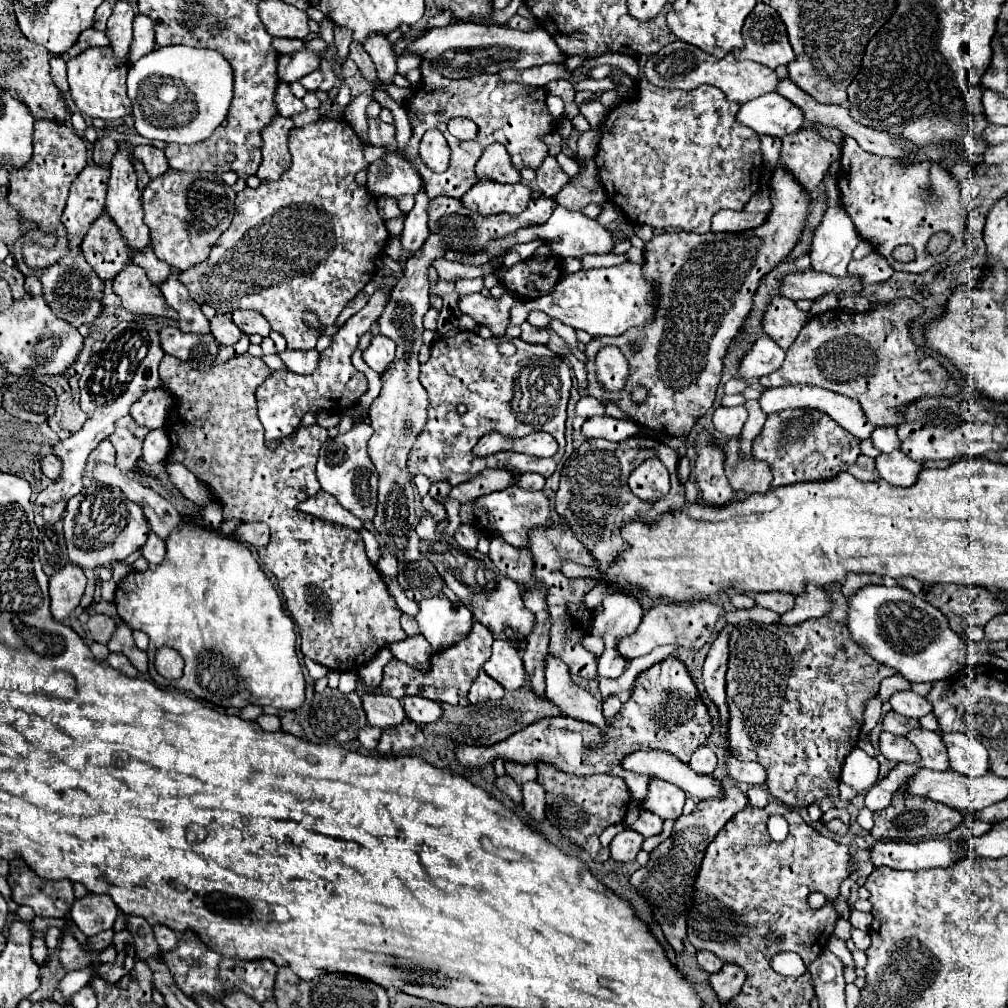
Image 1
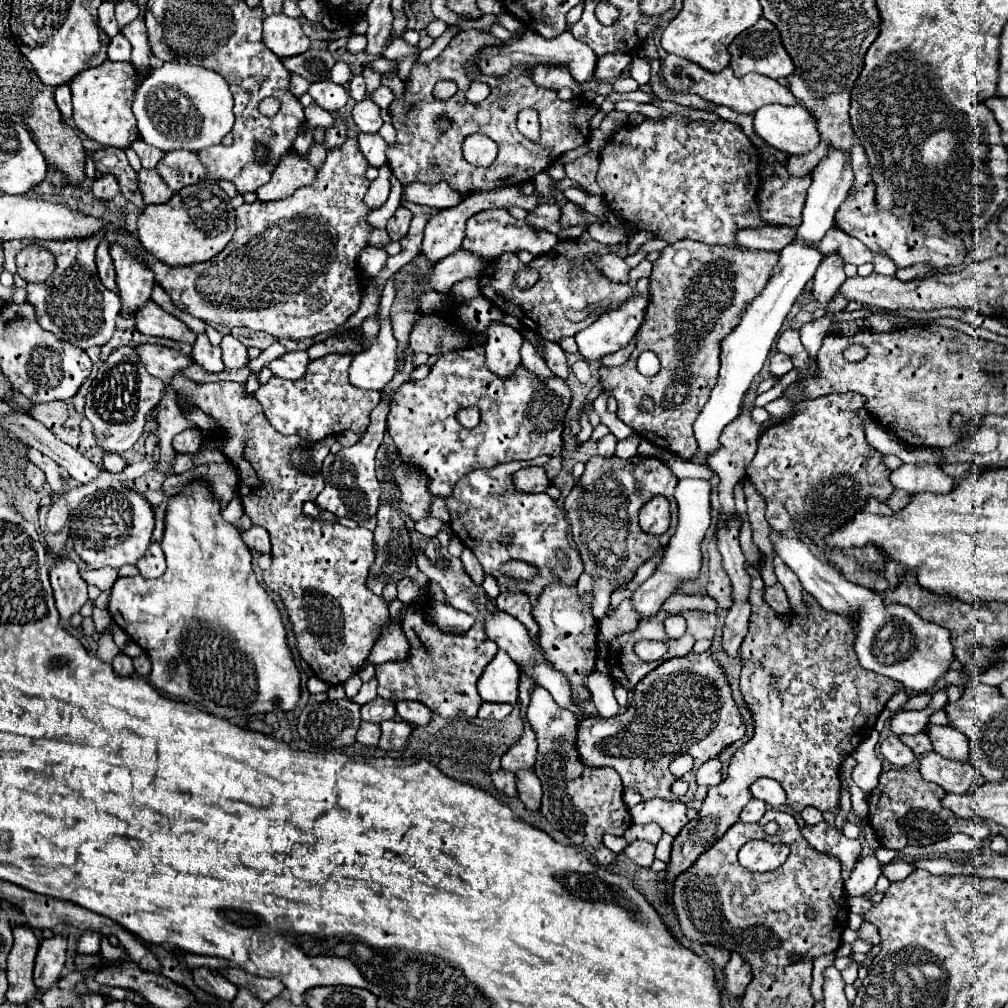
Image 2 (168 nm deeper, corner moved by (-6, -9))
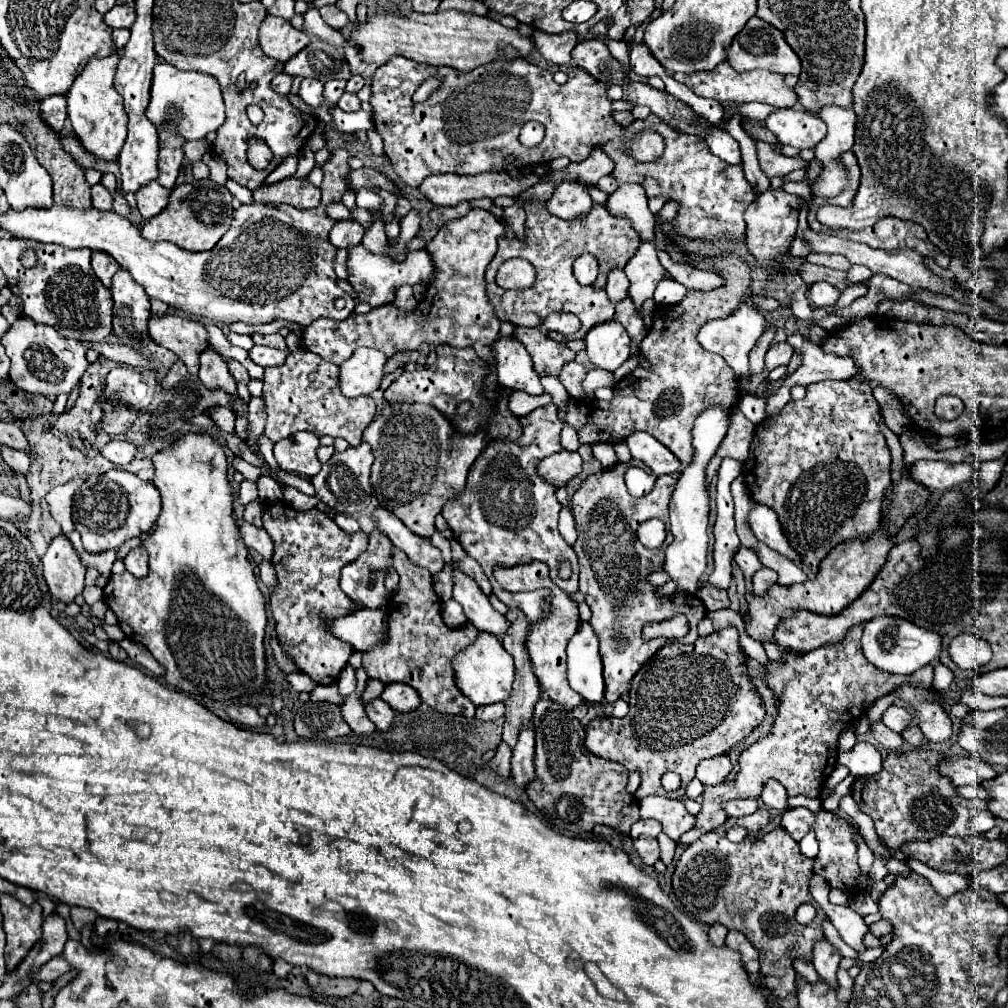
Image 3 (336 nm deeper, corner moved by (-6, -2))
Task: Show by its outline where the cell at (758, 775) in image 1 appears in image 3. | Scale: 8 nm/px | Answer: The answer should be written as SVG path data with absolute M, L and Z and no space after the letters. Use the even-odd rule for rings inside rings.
M769 780L763 786L763 794L761 800L775 810L785 810L787 808L787 790L777 782L777 780Z

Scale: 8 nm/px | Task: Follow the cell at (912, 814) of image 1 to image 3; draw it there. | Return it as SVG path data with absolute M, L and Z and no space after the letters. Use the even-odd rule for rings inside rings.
M929 750L891 752L883 760L881 772L873 776L857 778L851 786L851 796L859 810L869 814L875 822L875 830L887 848L895 850L911 840L931 840L935 836L971 836L985 834L995 826L995 816L985 802L967 800L957 794L947 776L937 772L945 754Z

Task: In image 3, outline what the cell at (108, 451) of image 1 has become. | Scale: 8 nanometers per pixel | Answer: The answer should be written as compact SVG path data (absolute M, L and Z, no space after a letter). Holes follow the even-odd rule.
M109 440L105 446L99 448L99 452L115 466L125 466L135 458L137 448L135 448L135 444L131 444L127 440Z

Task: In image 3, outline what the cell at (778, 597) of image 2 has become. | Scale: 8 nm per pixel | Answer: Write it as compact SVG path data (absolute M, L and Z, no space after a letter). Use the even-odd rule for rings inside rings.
M765 566L753 574L753 590L757 596L763 596L775 582L777 582L777 572L773 572Z

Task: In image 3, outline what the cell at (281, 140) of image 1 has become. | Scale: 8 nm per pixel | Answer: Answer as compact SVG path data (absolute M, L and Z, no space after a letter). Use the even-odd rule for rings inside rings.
M287 178L271 186L259 186L255 190L255 202L259 204L289 204L301 210L313 210L321 202L321 190L311 182Z

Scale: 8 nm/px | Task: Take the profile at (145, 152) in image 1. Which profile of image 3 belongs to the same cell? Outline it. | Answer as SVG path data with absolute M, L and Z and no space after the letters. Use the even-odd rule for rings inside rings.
M149 182L147 186L143 186L141 192L135 194L137 208L139 208L143 220L157 216L167 206L169 194L171 194L171 190L163 188L159 182Z

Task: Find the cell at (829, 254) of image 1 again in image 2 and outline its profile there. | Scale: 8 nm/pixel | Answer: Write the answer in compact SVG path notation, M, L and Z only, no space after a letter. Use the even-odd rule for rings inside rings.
M825 255L825 257L823 257L823 261L821 261L821 265L817 267L817 273L815 273L815 277L813 277L813 295L815 295L815 299L817 299L819 303L831 301L833 295L835 295L835 291L839 289L839 285L847 279L843 267L845 267L845 261L843 261L839 255Z

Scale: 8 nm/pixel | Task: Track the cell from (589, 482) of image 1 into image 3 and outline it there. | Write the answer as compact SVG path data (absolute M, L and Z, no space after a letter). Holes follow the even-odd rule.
M631 460L627 464L617 464L611 470L589 476L581 488L573 494L571 512L577 524L579 538L573 546L579 558L579 592L585 594L585 602L591 608L591 626L599 636L599 654L603 660L603 680L605 680L605 700L599 706L613 704L621 698L631 684L637 670L667 642L665 638L645 640L641 628L647 622L659 622L675 614L683 614L689 620L689 634L681 638L681 644L693 644L697 640L697 622L705 616L703 602L693 594L673 592L673 596L657 596L657 588L649 584L647 576L659 572L665 562L665 548L673 536L667 536L661 548L649 550L637 538L637 528L641 522L659 518L669 526L669 500L673 494L673 484L677 480L669 474L657 476L653 490L643 498L633 498L625 486L625 472L629 466L643 468L641 460Z

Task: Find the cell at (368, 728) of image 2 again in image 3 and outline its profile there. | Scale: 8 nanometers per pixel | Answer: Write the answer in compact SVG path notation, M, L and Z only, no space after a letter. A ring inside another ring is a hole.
M357 668L355 676L357 676L357 688L343 700L341 714L343 714L343 720L351 726L351 730L355 734L371 734L375 730L375 724L367 718L365 708L361 706L361 694L365 690L367 674L363 668Z

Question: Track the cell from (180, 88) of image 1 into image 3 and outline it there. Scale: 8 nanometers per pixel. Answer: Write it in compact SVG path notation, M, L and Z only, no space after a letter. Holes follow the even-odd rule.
M159 62L153 68L151 102L147 108L147 118L157 128L167 128L181 134L185 140L203 140L207 132L217 130L225 122L225 104L221 88L213 76L199 72L181 72L167 62Z

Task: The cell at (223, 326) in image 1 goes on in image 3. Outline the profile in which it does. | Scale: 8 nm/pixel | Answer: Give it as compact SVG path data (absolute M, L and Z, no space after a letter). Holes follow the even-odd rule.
M231 360L227 366L229 366L231 376L233 376L237 382L245 382L245 384L249 382L249 374L247 374L247 370L245 370L237 360Z

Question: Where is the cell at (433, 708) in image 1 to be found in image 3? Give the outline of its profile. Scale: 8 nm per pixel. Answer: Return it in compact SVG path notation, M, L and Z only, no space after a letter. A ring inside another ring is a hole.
M387 684L381 698L397 712L409 712L415 710L421 704L419 694L409 688L409 684Z

